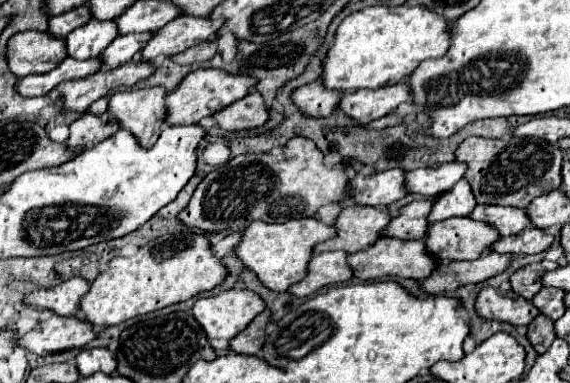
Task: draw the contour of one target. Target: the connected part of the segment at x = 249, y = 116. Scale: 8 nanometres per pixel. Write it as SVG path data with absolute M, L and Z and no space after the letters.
M253 90L243 100L237 100L235 104L217 112L215 120L223 130L229 132L253 130L261 128L269 120L269 108L265 106L263 96L257 90Z

